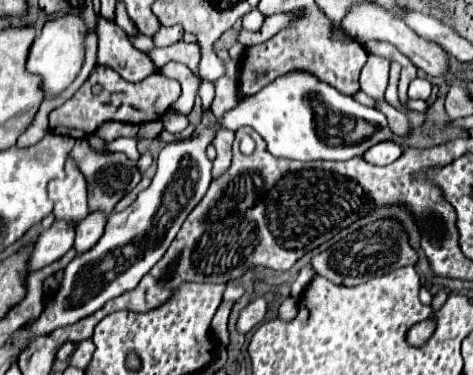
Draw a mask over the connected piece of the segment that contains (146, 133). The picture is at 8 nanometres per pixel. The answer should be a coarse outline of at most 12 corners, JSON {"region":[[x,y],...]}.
{"region":[[162,121],[142,123],[136,139],[154,139],[164,127]]}

